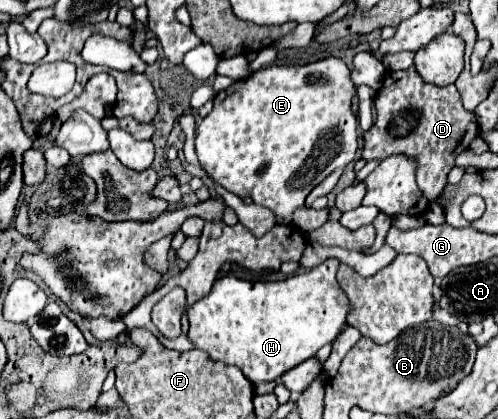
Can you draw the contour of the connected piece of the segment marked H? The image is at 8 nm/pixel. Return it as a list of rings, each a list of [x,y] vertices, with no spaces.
[[[327,258],[319,266],[303,272],[291,274],[287,280],[279,282],[247,282],[235,276],[217,278],[211,292],[187,308],[189,316],[189,340],[197,350],[209,354],[213,362],[223,362],[237,366],[253,382],[273,382],[287,370],[315,356],[317,350],[337,338],[345,328],[345,318],[349,312],[349,300],[335,280],[339,260]]]

